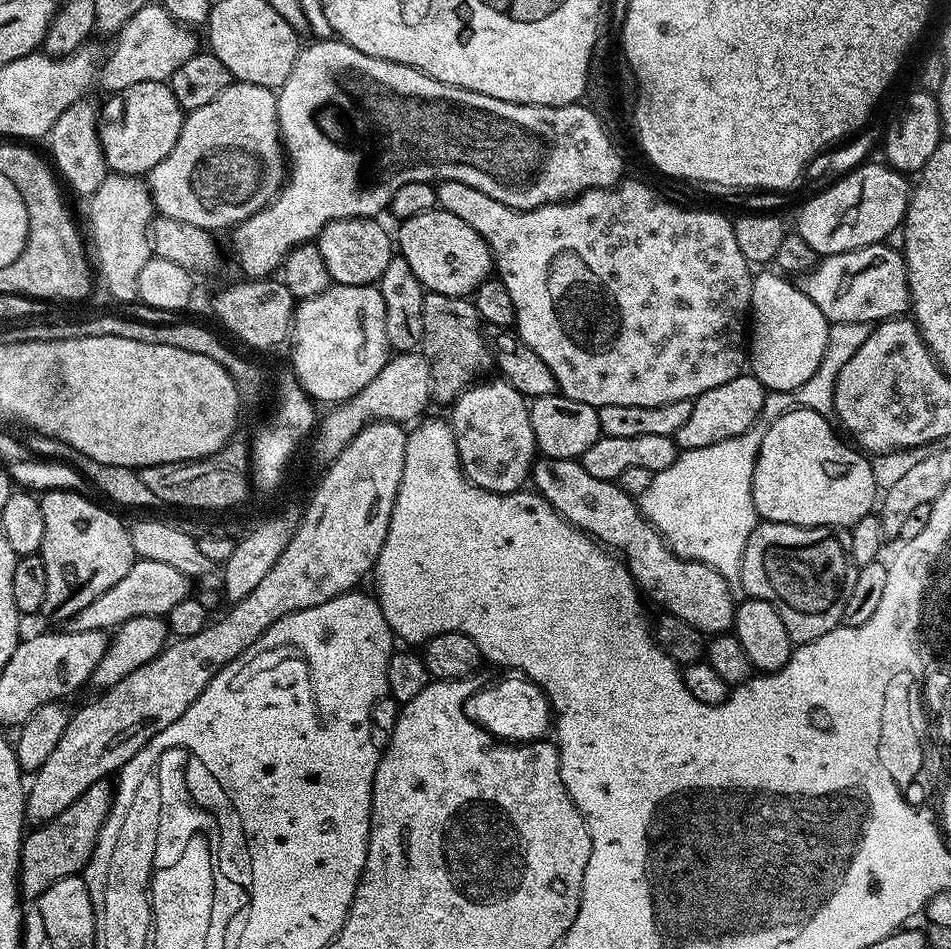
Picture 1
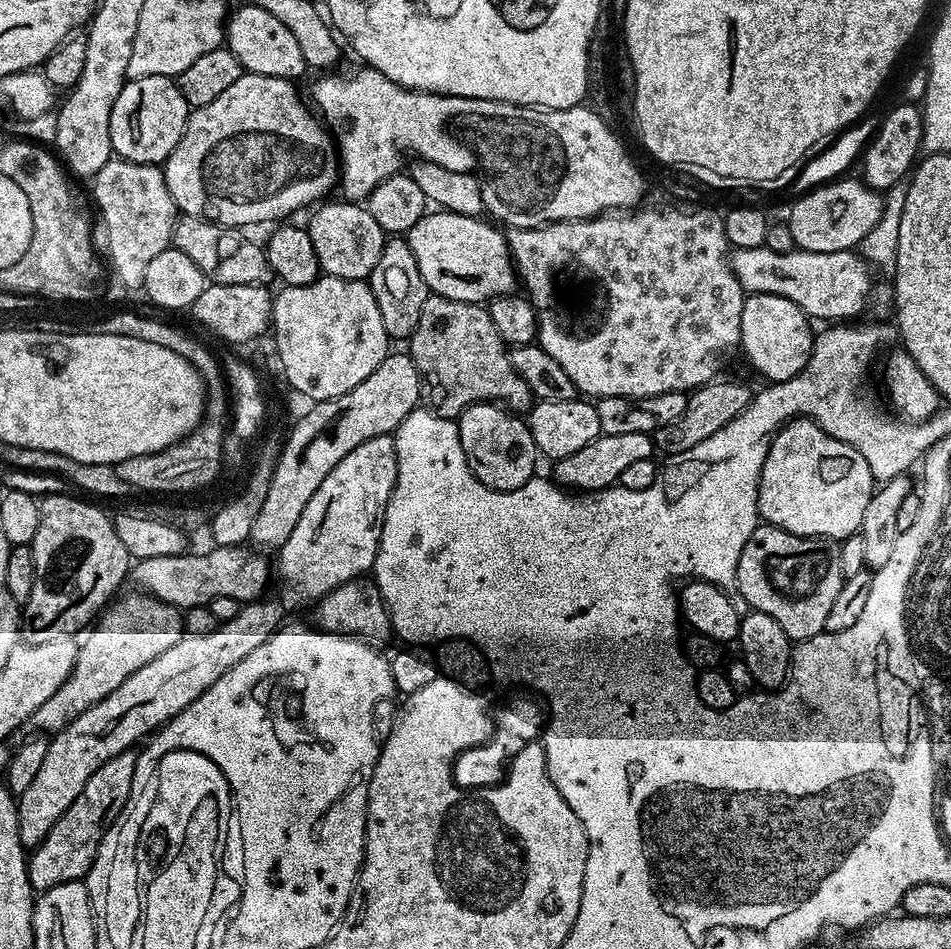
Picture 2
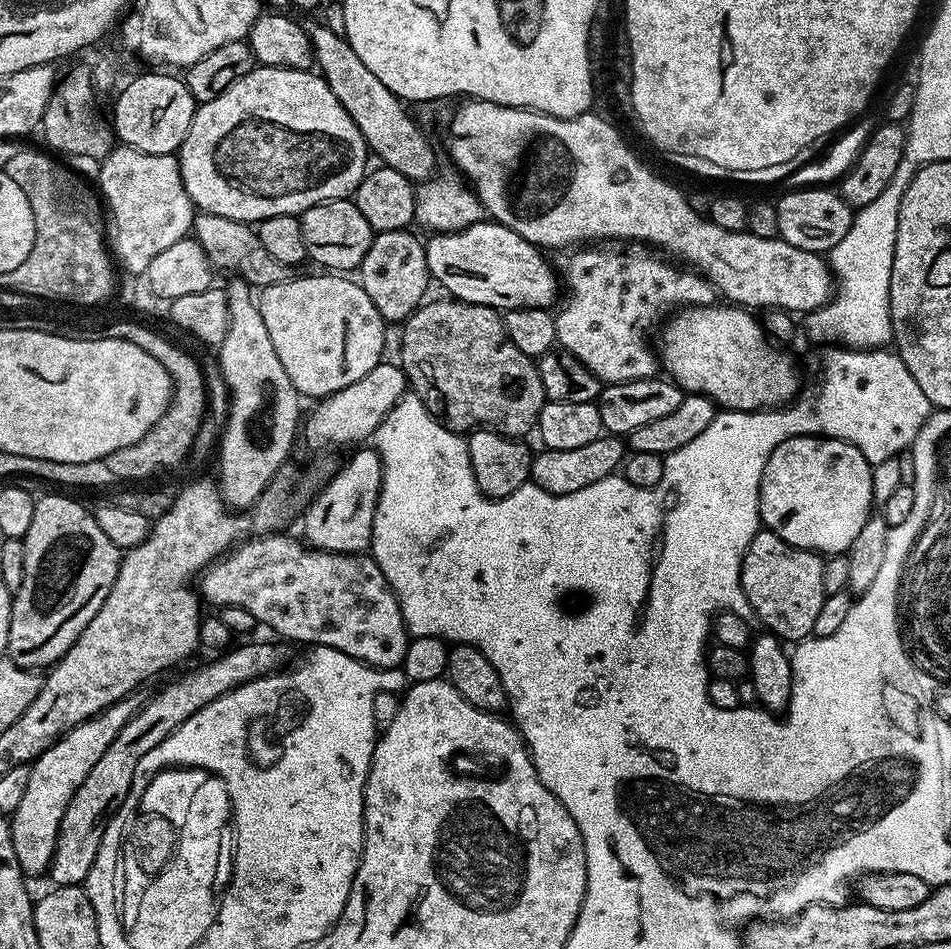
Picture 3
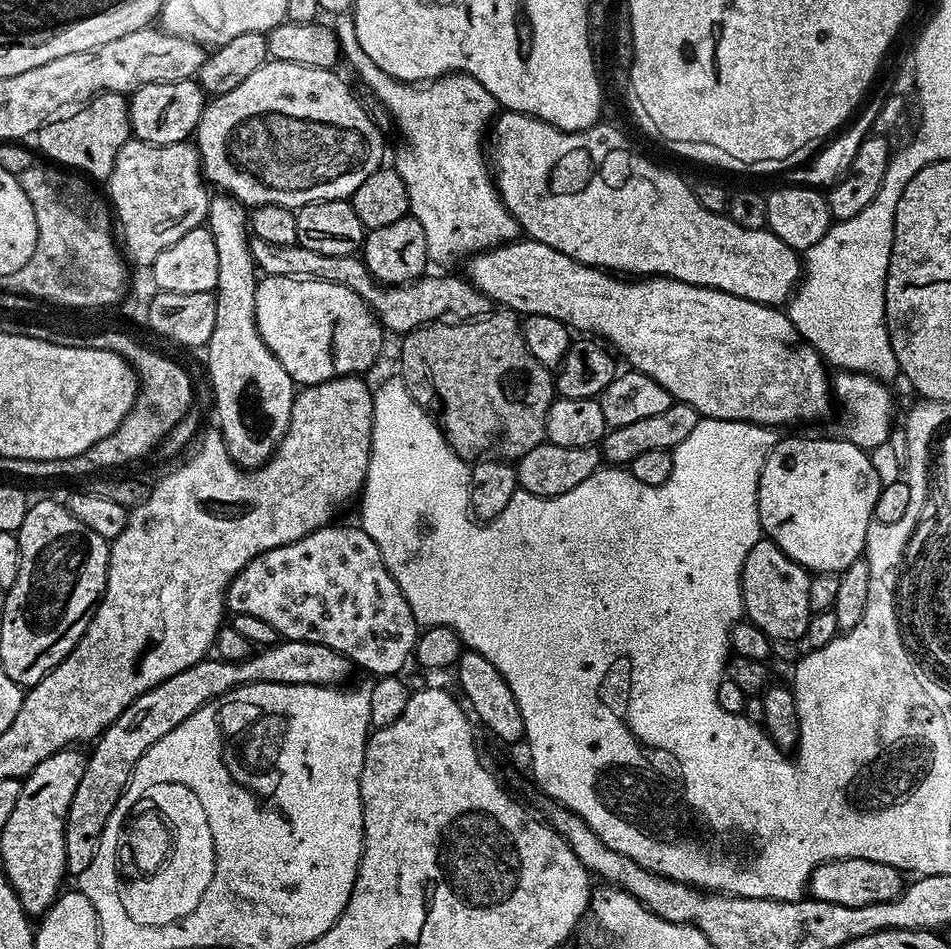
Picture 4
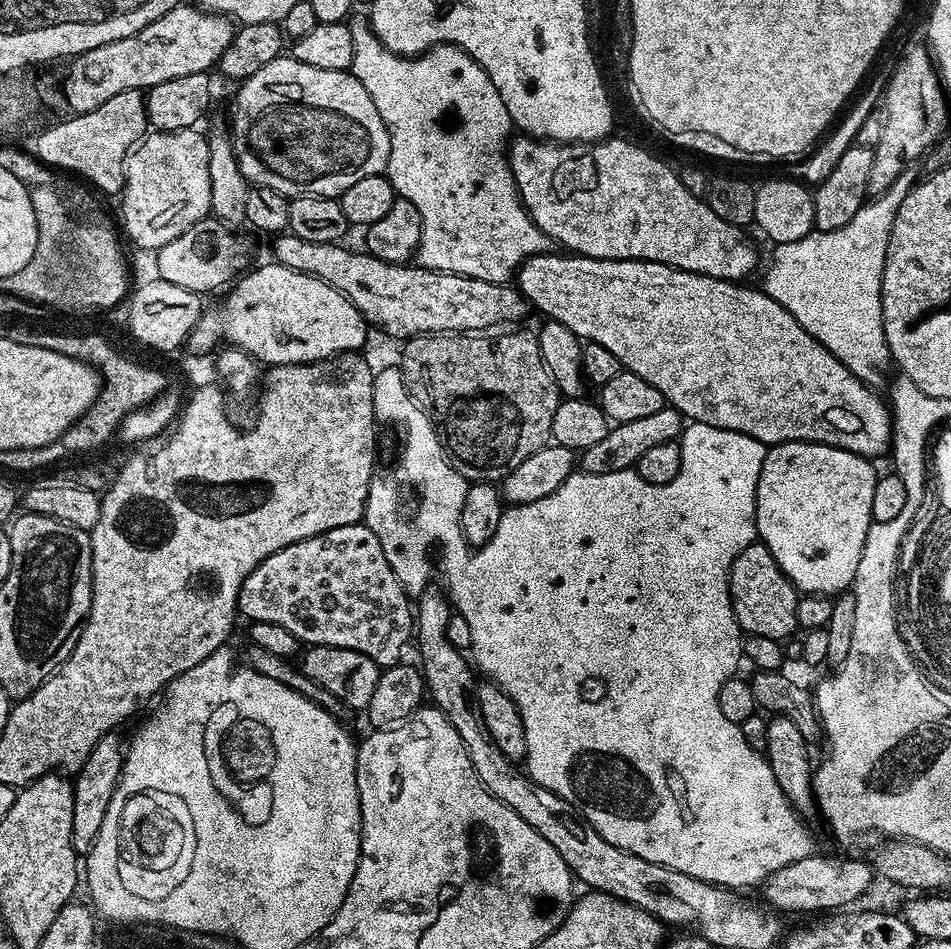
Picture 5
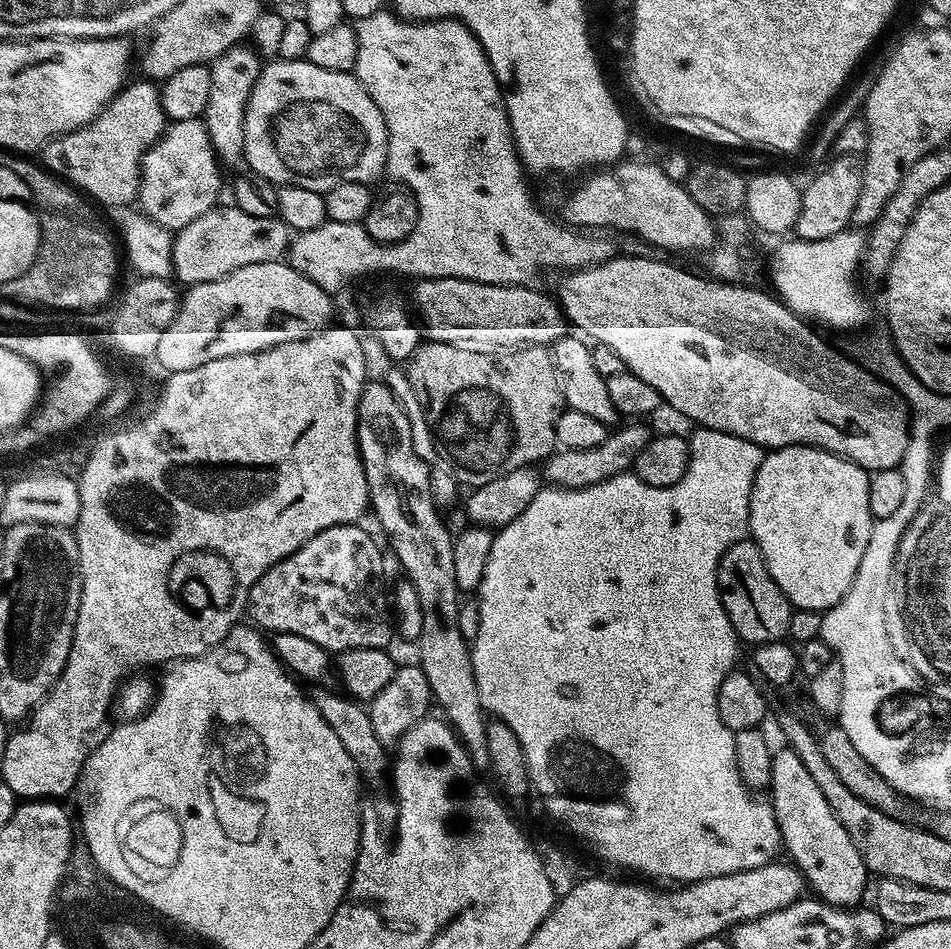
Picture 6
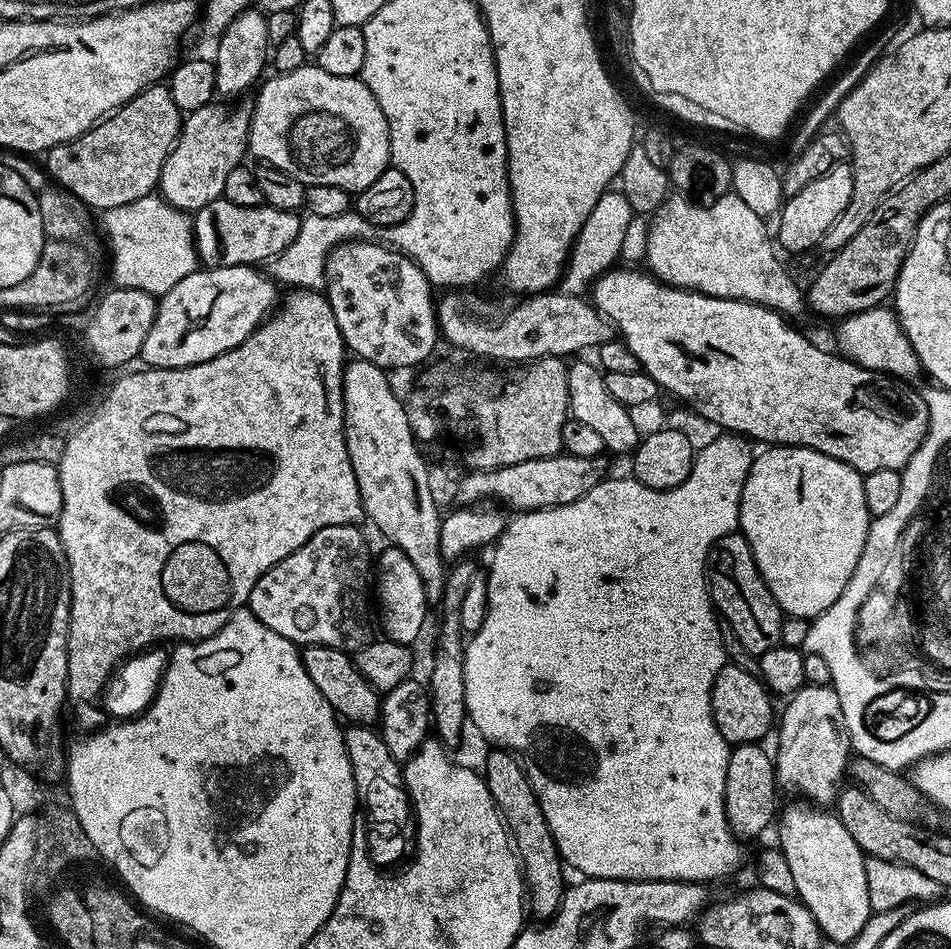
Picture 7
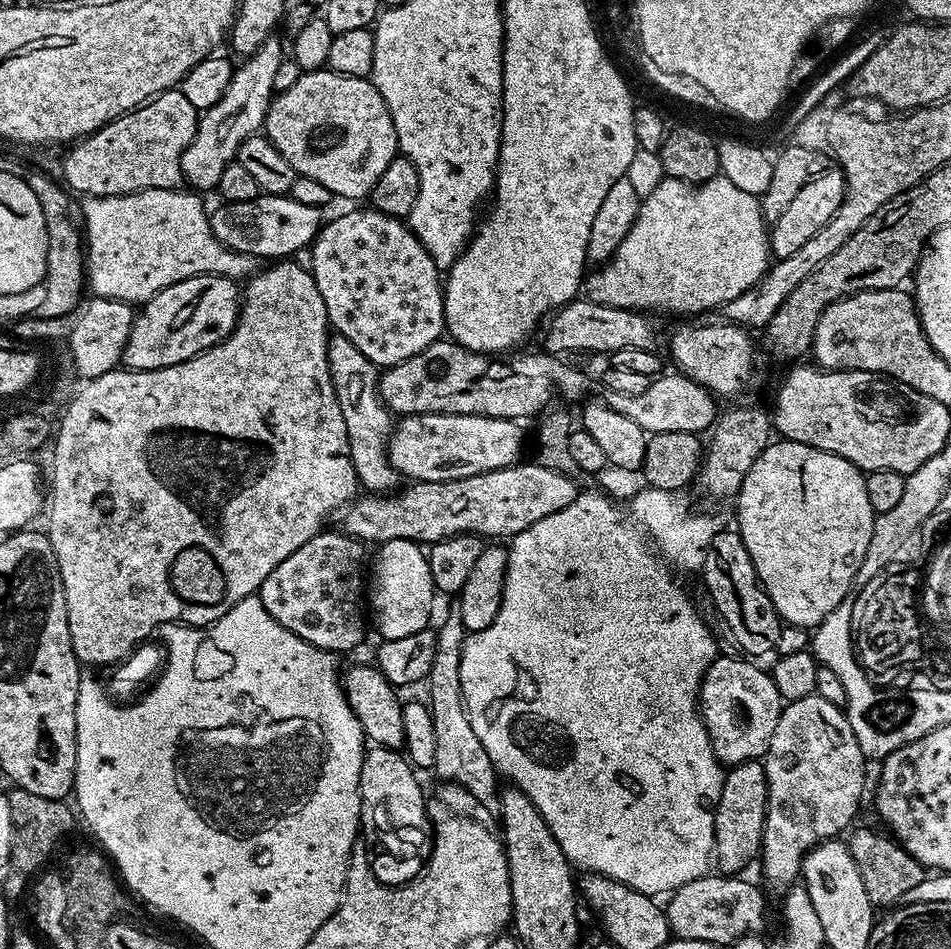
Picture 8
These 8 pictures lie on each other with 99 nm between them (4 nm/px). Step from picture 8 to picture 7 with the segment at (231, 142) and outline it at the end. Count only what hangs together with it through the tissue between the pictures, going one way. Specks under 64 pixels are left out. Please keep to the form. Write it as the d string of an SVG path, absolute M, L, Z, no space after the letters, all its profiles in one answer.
M219 102L207 104L198 110L187 113L180 126L180 137L177 138L176 145L170 150L170 154L162 166L158 185L159 195L163 196L169 204L173 204L176 208L189 214L194 214L202 206L221 199L230 170L241 167L243 160L240 159L248 152L248 131L251 121L251 107L227 108L226 105L219 104Z

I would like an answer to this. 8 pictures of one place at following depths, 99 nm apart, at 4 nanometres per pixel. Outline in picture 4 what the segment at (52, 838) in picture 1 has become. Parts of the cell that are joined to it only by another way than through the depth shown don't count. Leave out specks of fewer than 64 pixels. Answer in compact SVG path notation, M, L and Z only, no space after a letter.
M281 639L275 644L269 644L253 651L252 656L242 662L230 662L219 658L202 659L194 666L182 670L182 674L174 674L174 678L166 678L166 682L146 690L146 694L142 694L134 702L130 702L130 706L126 706L126 710L122 710L122 714L118 714L115 722L105 728L102 735L96 737L91 745L92 753L90 751L87 753L82 770L82 782L78 782L78 790L74 790L74 798L70 802L70 810L66 814L64 823L67 875L79 878L82 870L86 870L86 866L90 866L94 854L98 854L98 842L102 830L115 817L116 809L121 807L122 801L129 791L128 783L138 758L142 758L142 754L146 754L146 750L150 750L150 746L154 746L154 742L158 742L158 738L166 738L166 734L170 734L170 730L174 730L174 726L182 726L182 722L186 722L186 718L190 718L190 714L194 714L194 710L202 710L202 706L206 706L212 700L217 700L219 696L232 692L235 688L241 688L244 684L340 686L344 684L343 680L351 672L354 672L352 659L338 650L330 650L330 646L322 646L318 642L306 642L305 640Z

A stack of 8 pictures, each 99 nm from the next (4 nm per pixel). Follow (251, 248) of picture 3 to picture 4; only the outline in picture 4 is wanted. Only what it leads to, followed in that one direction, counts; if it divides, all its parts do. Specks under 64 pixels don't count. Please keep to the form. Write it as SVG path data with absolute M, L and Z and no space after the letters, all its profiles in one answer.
M257 239L252 240L252 257L257 269L264 276L334 282L338 286L346 286L346 290L354 290L354 294L358 294L358 298L362 298L368 304L377 320L389 333L407 334L424 324L440 322L445 318L451 318L456 322L475 320L488 315L490 311L488 296L479 292L460 274L457 276L425 274L419 280L393 286L382 284L373 278L359 255L318 254L318 250L306 250L306 246L298 243L290 246L270 246L270 242Z

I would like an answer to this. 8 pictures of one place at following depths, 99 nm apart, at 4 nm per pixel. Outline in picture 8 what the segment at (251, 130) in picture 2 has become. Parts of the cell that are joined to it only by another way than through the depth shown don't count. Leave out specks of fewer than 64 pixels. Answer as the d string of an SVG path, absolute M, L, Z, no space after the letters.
M317 70L304 72L294 86L285 92L273 95L272 105L264 119L263 135L290 162L297 176L314 178L314 182L322 182L333 197L345 196L348 200L356 200L359 196L367 197L372 187L382 178L382 170L390 166L391 160L398 155L396 131L390 118L390 110L372 85L371 79L363 76L343 76L340 72Z

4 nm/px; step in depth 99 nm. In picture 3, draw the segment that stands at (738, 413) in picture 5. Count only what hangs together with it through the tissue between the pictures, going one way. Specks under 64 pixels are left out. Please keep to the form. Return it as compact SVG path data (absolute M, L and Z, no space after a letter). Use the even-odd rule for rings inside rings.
M481 222L456 232L441 232L429 237L426 240L428 275L448 291L445 293L449 297L466 304L511 310L551 309L557 303L556 295L559 292L561 295L562 284L557 269L548 265L544 257L547 255L504 224ZM728 302L693 304L679 309L659 329L661 332L658 360L663 371L665 368L669 372L665 373L678 387L684 389L685 393L708 396L724 410L762 412L792 404L801 389L802 373L796 369L795 362L780 349L783 347L773 343L764 331L763 323L752 316L755 315L749 309L733 306Z

